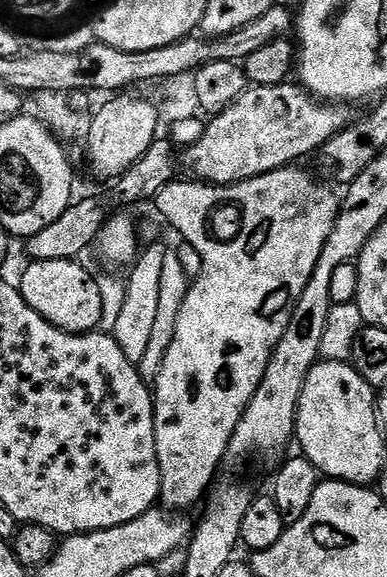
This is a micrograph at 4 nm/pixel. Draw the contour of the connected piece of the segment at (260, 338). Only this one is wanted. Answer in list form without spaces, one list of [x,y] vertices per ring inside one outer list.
[[[294,164],[283,166],[280,170],[273,170],[243,182],[236,182],[233,186],[216,186],[197,180],[186,180],[190,182],[175,180],[167,184],[152,199],[157,215],[161,215],[163,220],[182,236],[183,240],[198,253],[198,258],[202,261],[202,275],[198,279],[195,277],[189,283],[187,298],[184,300],[183,307],[180,308],[171,347],[164,352],[164,362],[159,368],[159,374],[152,381],[154,435],[156,436],[156,452],[160,464],[160,484],[162,485],[160,502],[163,507],[169,508],[171,511],[186,512],[189,506],[196,505],[198,501],[201,503],[207,497],[211,487],[215,485],[214,473],[220,470],[223,465],[226,449],[236,432],[236,424],[240,424],[252,396],[256,396],[256,388],[260,388],[260,380],[264,380],[264,372],[268,372],[268,360],[272,360],[276,344],[280,344],[280,336],[284,336],[284,328],[288,328],[288,320],[292,320],[294,305],[300,300],[300,292],[304,292],[304,288],[320,260],[320,252],[324,252],[324,244],[338,219],[339,195],[337,193],[334,195],[330,191],[333,189],[319,181],[309,169],[307,169],[308,171],[298,169],[302,168]]]

